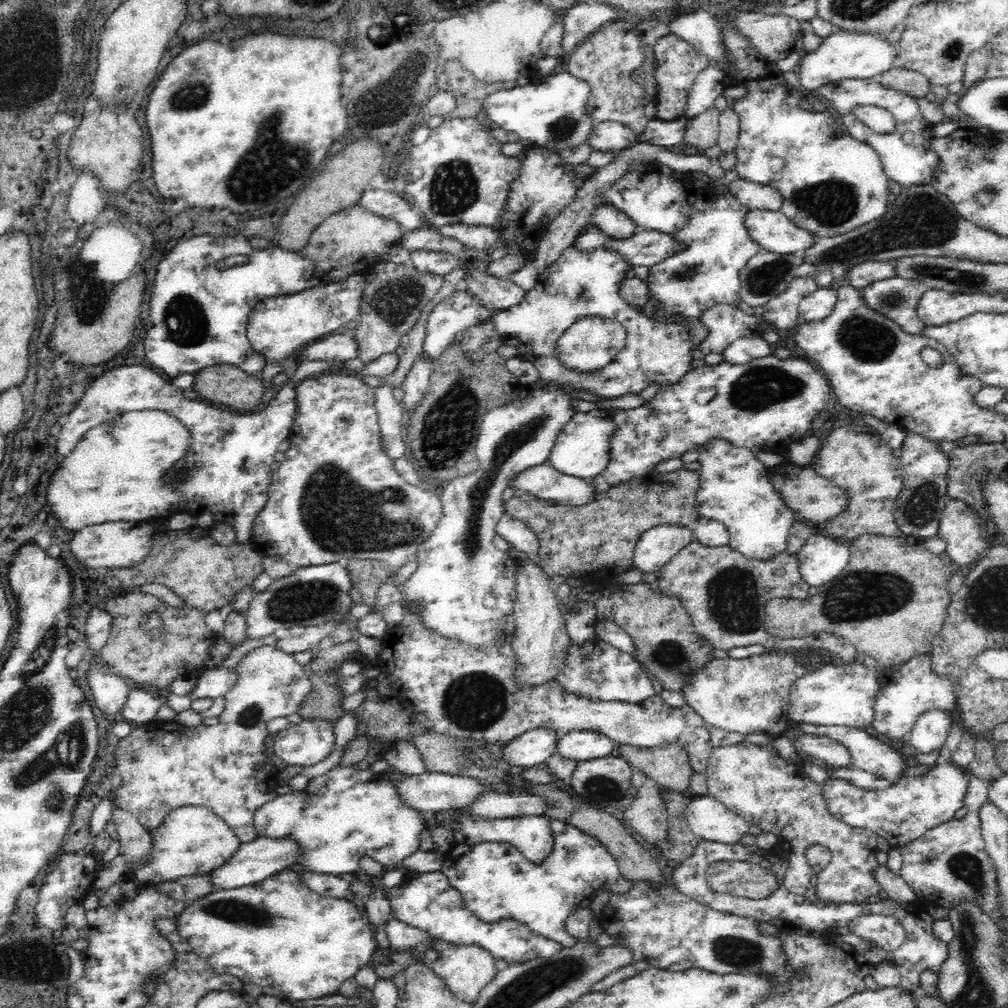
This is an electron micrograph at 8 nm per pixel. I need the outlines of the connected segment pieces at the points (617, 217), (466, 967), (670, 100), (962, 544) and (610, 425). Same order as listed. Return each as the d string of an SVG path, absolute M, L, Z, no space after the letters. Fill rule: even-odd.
M600 204L591 216L591 224L614 240L628 240L636 232L636 223L613 206Z
M461 943L446 945L441 956L430 964L444 979L444 983L450 987L452 993L459 1001L473 1004L478 998L479 992L498 974L503 965L490 952L475 943Z
M666 34L654 45L654 81L656 85L657 118L662 120L676 120L684 115L687 99L695 78L707 68L711 62L705 54L698 52L694 46L675 34Z
M949 498L945 504L938 537L947 543L945 558L958 567L979 561L989 550L976 514L960 499Z
M579 411L561 430L548 463L561 474L592 480L604 472L611 462L612 440L617 431L614 411Z

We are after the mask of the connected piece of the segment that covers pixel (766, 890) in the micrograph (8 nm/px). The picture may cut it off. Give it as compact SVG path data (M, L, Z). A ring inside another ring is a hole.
M718 860L706 869L711 890L742 898L766 898L780 881L770 868L739 860Z

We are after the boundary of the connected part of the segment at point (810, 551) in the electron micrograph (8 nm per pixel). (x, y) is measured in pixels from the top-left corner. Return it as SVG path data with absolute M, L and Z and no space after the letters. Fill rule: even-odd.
M817 533L808 538L796 557L804 581L818 588L846 568L850 555L848 543Z

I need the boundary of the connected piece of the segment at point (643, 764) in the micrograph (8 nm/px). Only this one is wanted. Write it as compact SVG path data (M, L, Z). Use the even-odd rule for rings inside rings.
M622 744L619 745L618 757L626 759L634 770L646 773L652 782L668 791L686 792L696 771L688 752L676 744L651 749Z

